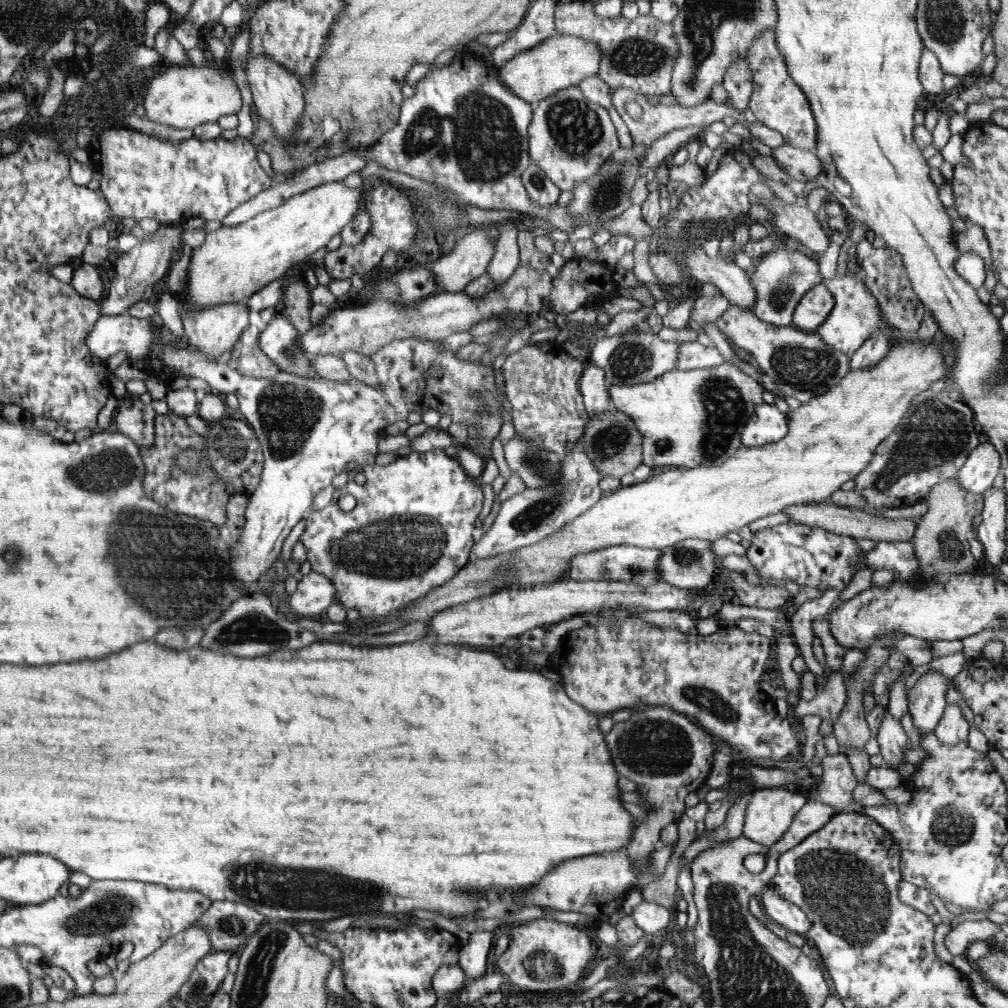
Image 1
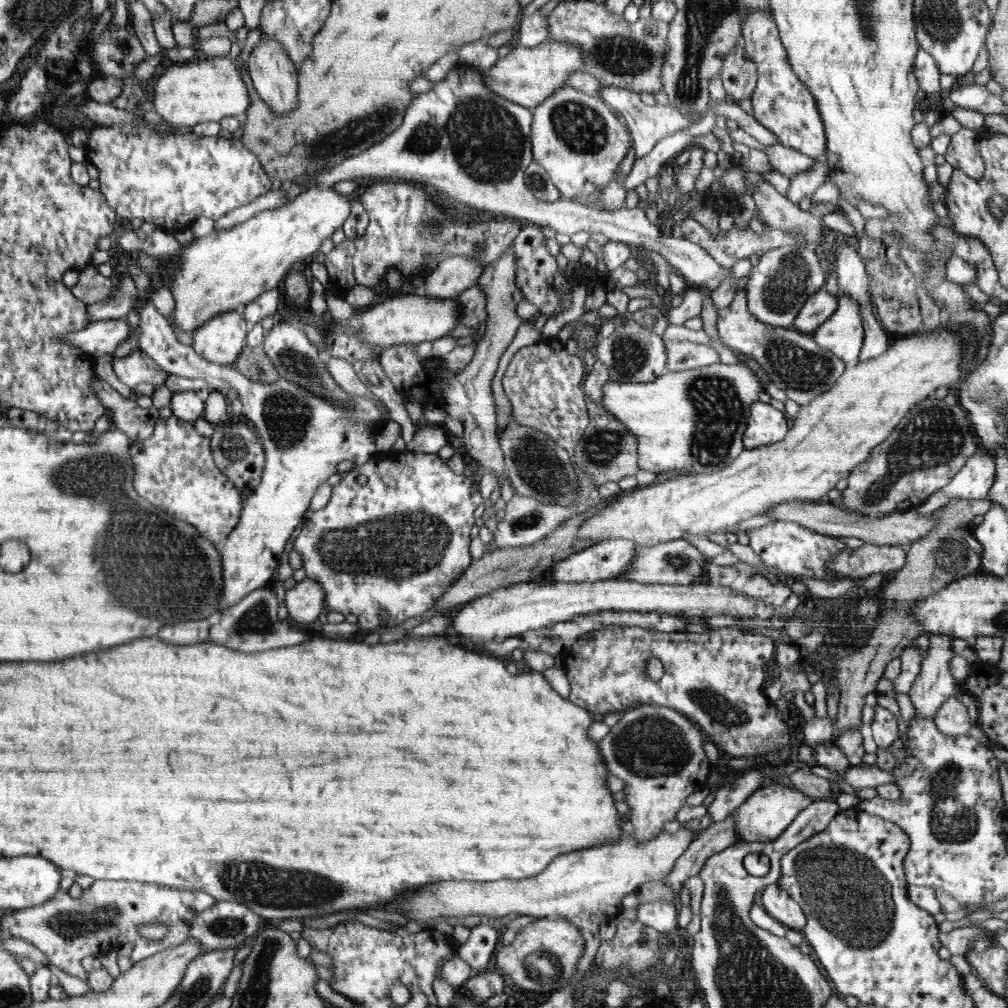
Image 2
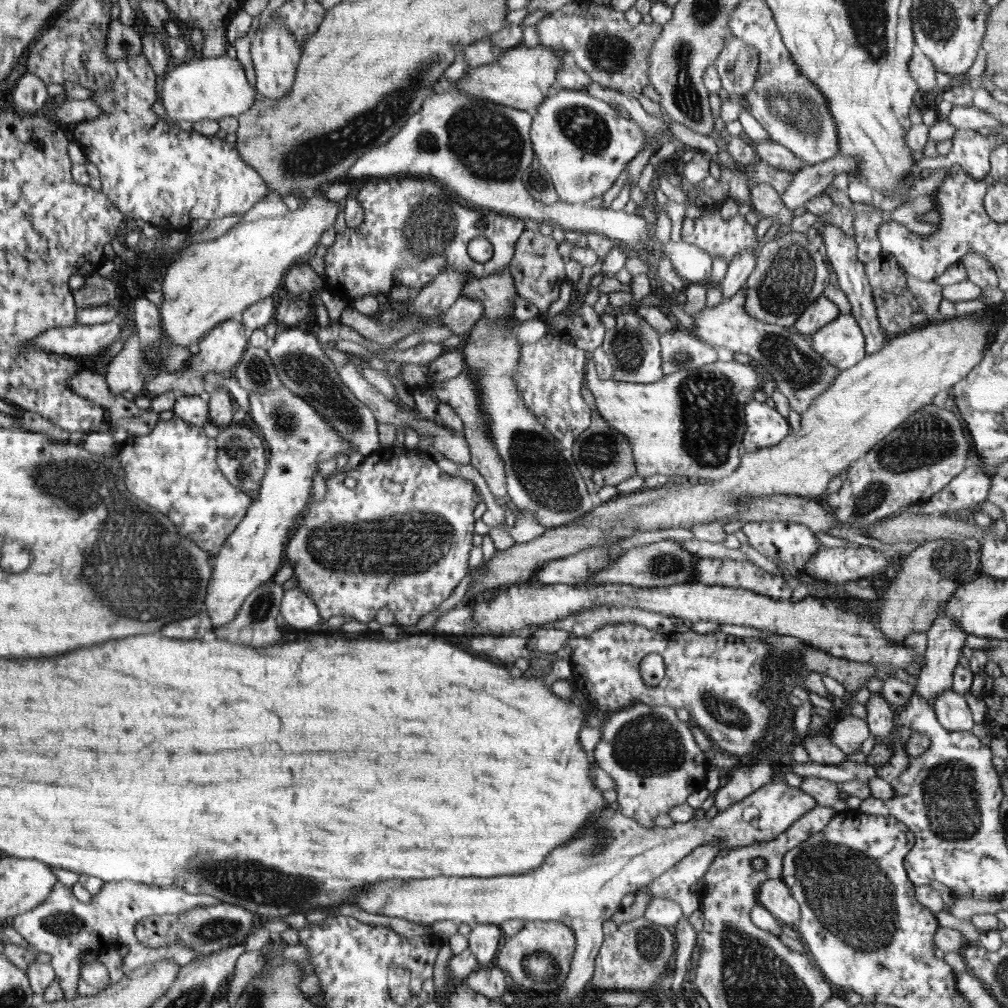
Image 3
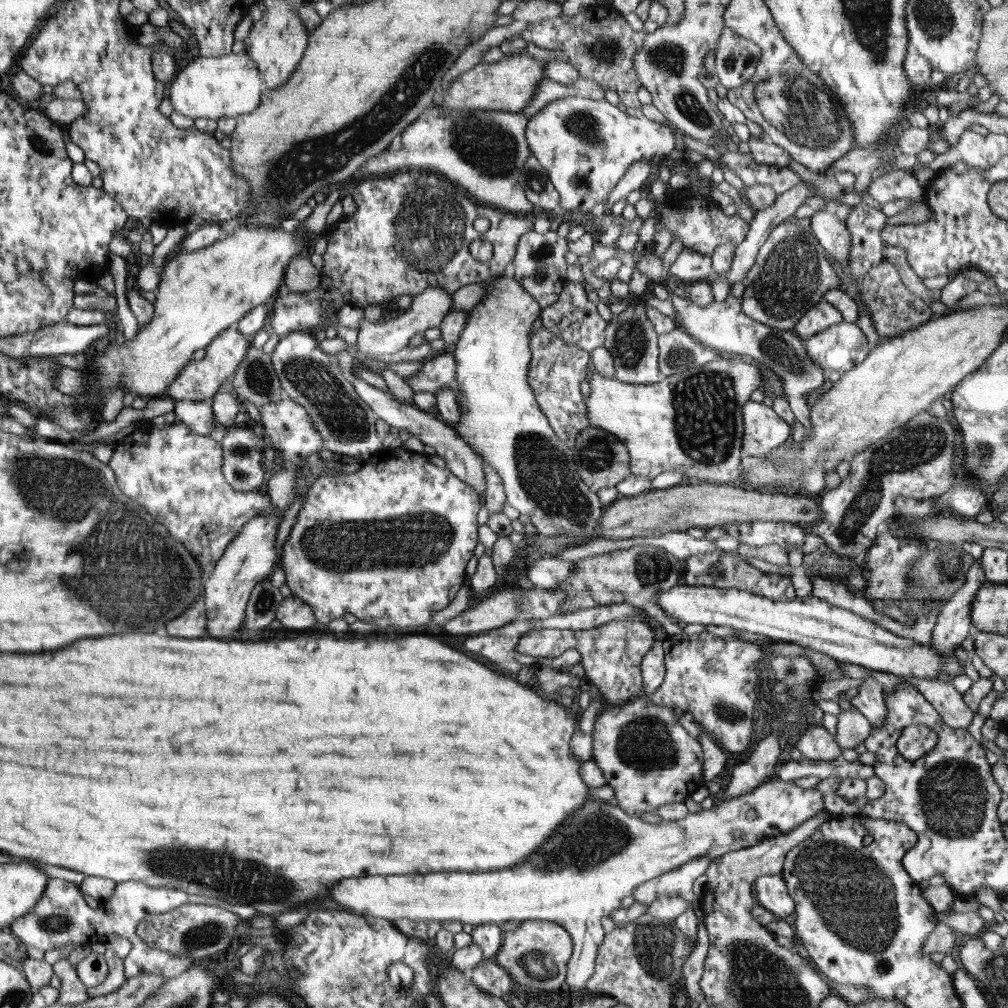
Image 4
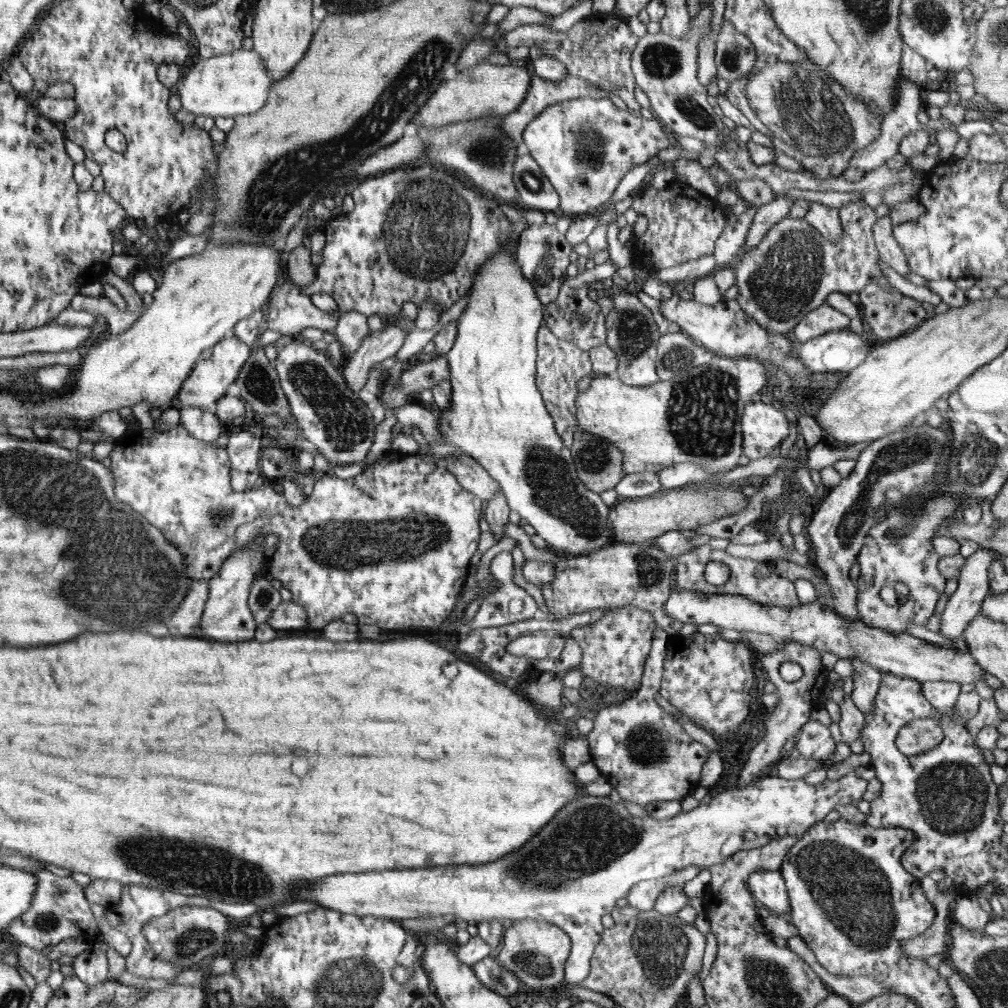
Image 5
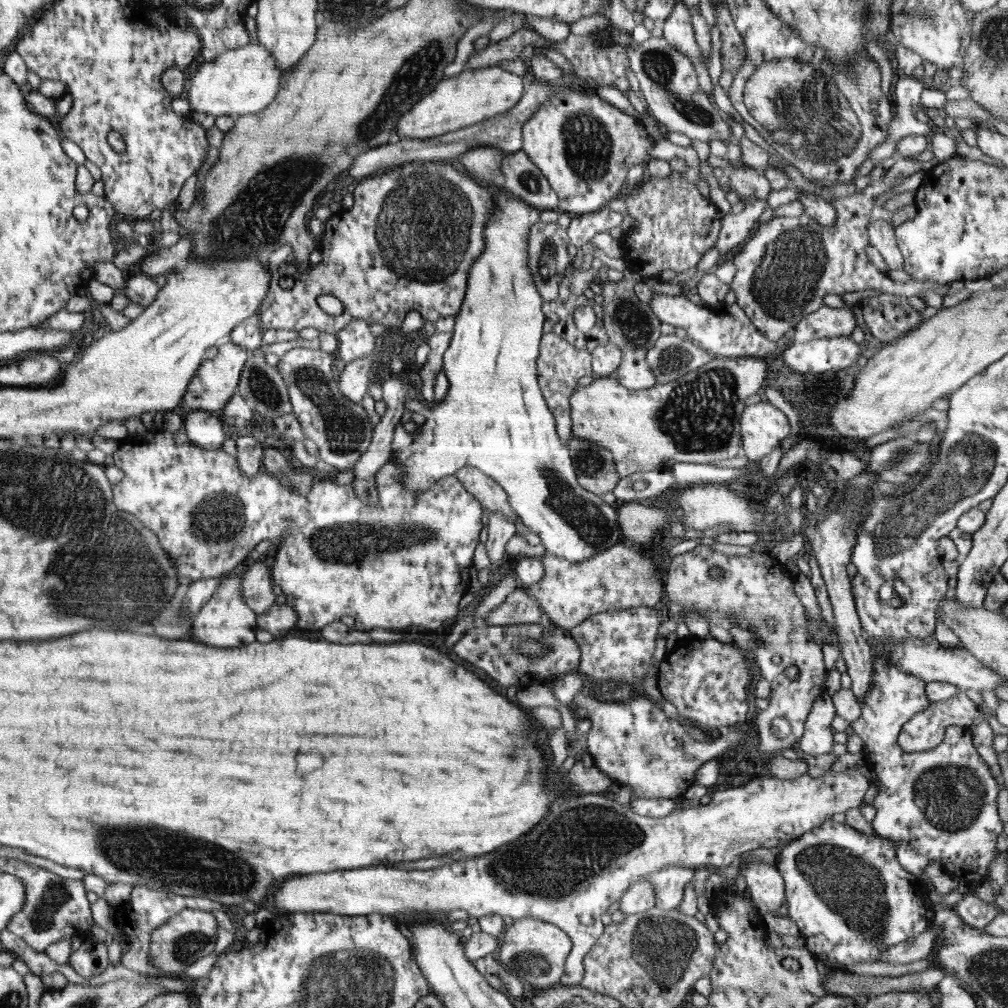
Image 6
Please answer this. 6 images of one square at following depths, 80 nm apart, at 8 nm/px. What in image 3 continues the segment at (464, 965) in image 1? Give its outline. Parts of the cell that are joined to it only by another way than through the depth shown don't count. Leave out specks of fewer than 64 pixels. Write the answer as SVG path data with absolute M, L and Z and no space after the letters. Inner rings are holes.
M476 924L469 933L468 947L480 968L490 966L494 962L498 944L502 938L502 929L499 925Z

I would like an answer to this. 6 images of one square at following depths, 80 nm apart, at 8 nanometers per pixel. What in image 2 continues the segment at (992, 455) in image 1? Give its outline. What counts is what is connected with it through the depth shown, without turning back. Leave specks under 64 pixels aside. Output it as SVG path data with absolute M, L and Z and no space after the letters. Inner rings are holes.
M984 450L977 451L952 477L952 480L915 509L922 515L932 515L952 498L962 500L987 499L996 476L995 457Z

